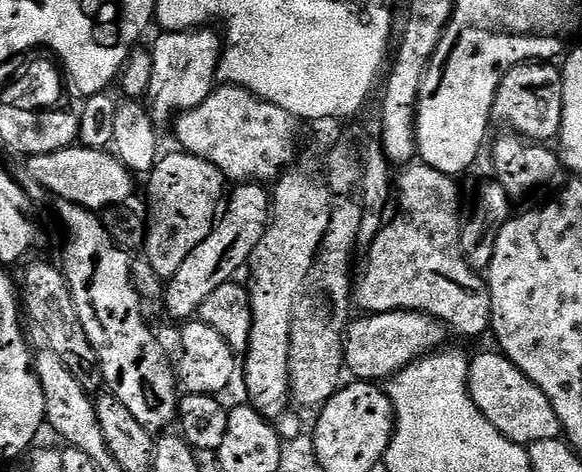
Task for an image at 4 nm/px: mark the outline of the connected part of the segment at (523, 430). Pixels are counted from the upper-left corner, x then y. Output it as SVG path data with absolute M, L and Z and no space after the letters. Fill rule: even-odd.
M495 350L472 355L467 366L467 389L477 410L514 444L529 446L533 442L560 439L559 419L549 398L506 355Z

